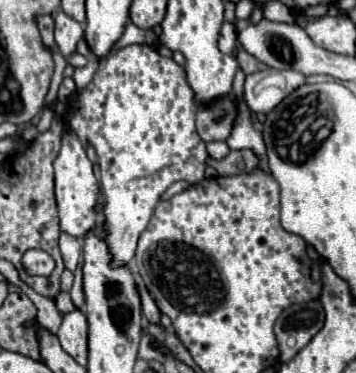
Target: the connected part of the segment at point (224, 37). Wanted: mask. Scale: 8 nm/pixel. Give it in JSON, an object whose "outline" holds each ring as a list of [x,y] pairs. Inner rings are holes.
{"outline":[[[223,22],[221,34],[219,34],[219,50],[223,54],[231,54],[233,46],[235,46],[235,30],[233,30],[233,24]]]}

